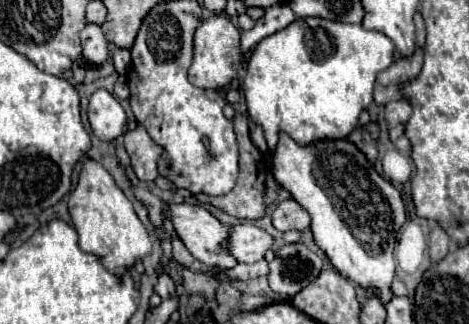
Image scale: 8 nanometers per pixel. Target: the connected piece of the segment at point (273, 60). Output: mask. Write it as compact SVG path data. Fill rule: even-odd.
M319 17L297 19L303 27L303 43L295 45L295 21L285 29L265 37L253 51L247 63L247 77L243 83L249 115L265 131L269 149L275 149L279 131L289 133L299 145L313 143L317 139L343 139L359 121L361 111L373 101L375 77L393 63L395 45L379 31L367 31L361 25L337 23Z

